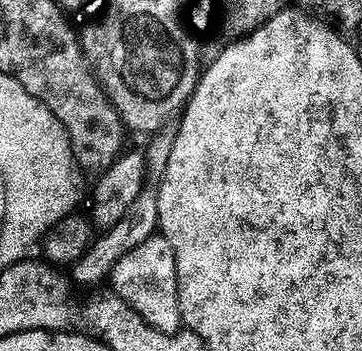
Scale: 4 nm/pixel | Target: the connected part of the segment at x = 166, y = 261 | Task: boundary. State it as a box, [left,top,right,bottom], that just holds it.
[110,234,180,333]

